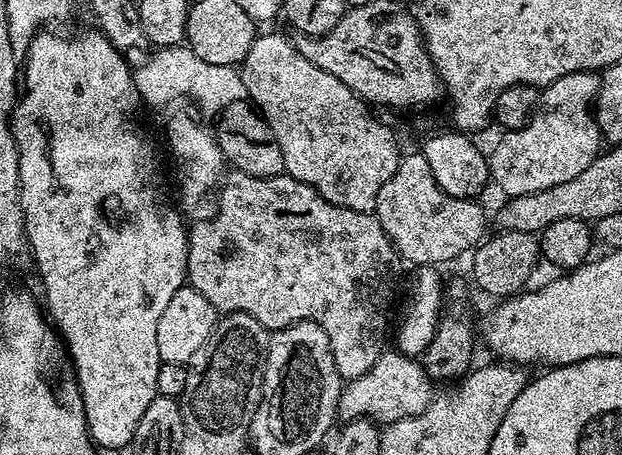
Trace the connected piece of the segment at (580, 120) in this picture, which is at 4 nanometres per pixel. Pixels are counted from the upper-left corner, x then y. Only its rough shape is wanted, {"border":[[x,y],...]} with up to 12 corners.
{"border":[[600,77],[540,91],[524,128],[489,152],[504,197],[537,194],[601,154]]}

